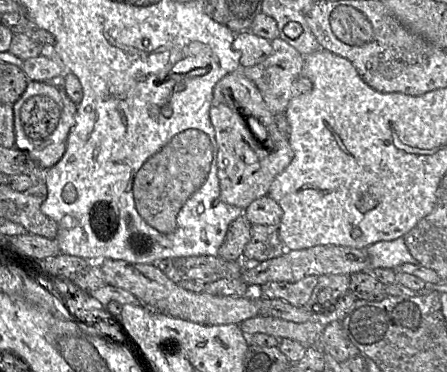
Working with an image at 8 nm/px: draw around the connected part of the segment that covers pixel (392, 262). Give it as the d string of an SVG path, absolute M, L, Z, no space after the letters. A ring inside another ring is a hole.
M404 237L374 243L367 247L367 252L370 256L371 272L377 268L398 269L406 263L419 264L409 252Z

